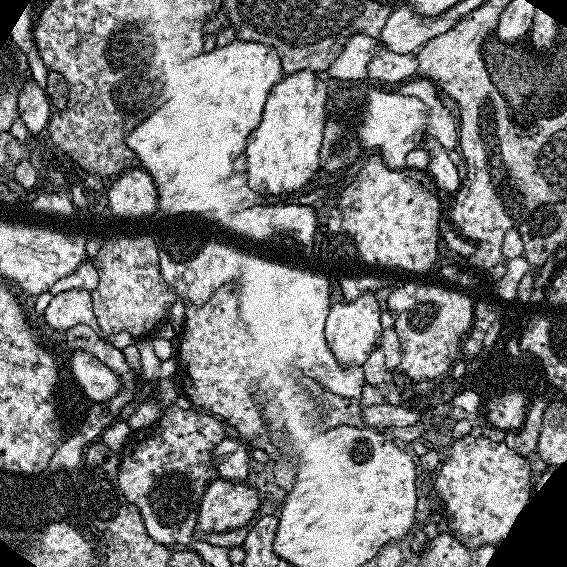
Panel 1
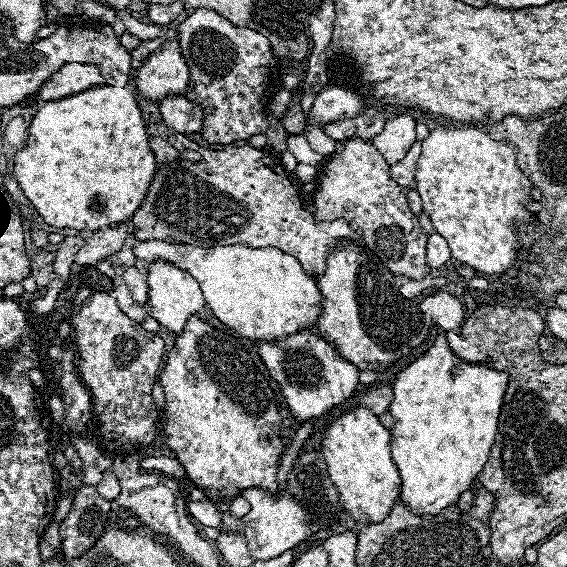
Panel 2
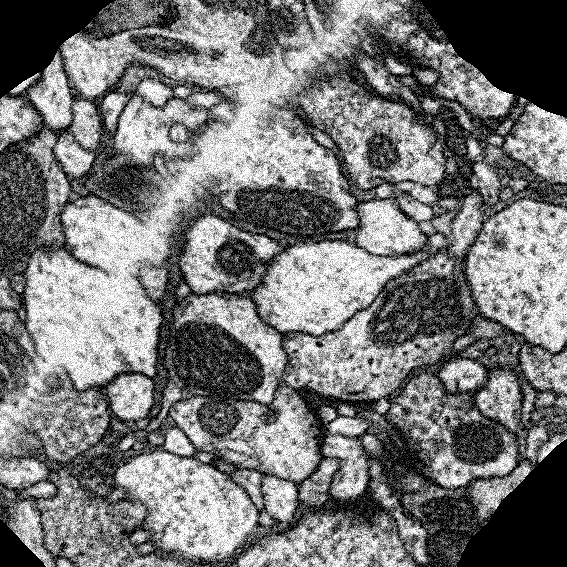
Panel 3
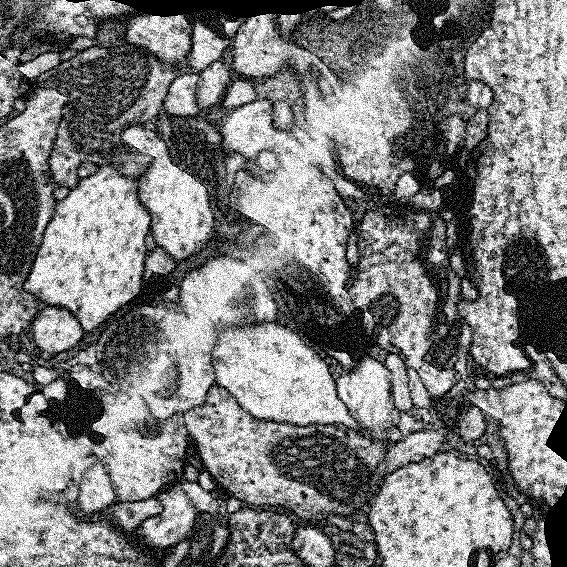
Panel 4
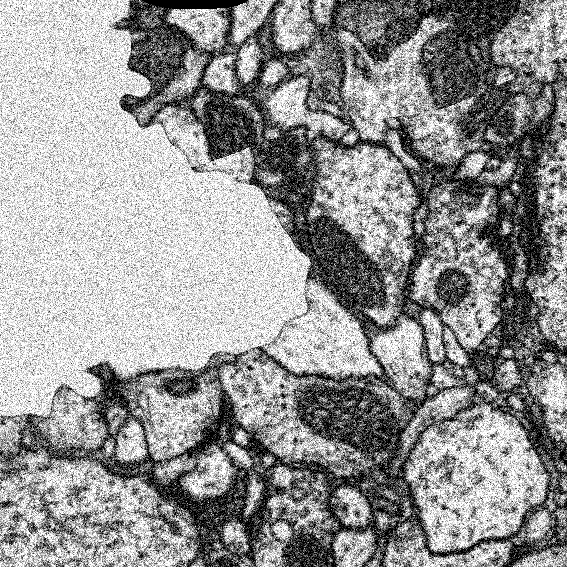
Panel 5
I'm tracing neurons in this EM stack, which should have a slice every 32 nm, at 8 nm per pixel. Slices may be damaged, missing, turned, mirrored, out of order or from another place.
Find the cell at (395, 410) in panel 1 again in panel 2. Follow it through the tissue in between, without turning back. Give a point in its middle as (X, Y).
(105, 240)

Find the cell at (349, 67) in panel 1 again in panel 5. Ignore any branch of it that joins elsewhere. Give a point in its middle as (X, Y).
(220, 76)

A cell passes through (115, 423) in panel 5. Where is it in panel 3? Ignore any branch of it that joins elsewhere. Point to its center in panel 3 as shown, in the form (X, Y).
(250, 480)

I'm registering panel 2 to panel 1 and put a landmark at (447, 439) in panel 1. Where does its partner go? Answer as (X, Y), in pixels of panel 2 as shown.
(35, 264)

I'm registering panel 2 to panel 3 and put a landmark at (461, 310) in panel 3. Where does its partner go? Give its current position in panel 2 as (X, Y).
(169, 181)

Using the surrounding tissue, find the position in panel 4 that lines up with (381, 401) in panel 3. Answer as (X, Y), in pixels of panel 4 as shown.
(236, 502)

